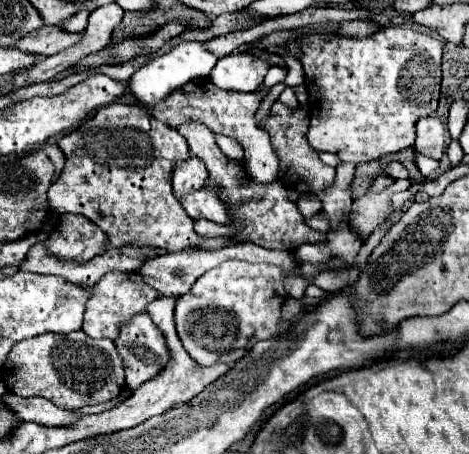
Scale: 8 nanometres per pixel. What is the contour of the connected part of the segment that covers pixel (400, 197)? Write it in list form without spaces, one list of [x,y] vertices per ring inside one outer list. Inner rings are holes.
[[[413,185],[413,187],[407,189],[407,191],[393,193],[393,195],[391,195],[391,209],[393,209],[393,211],[399,211],[399,209],[405,205],[405,201],[417,193],[417,189],[419,189],[419,185]]]

